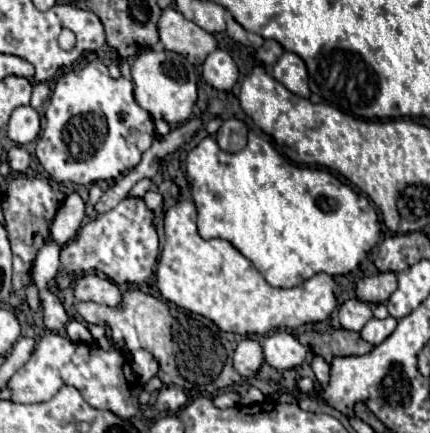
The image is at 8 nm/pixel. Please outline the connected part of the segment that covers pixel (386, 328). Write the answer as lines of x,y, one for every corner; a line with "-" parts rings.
387,316
385,320
373,318
373,320
369,320
369,322
365,324
365,328
361,330
361,338
363,338
365,342
377,346
377,344
381,344
385,338
389,338
395,328
397,328
397,320
391,318
391,316

